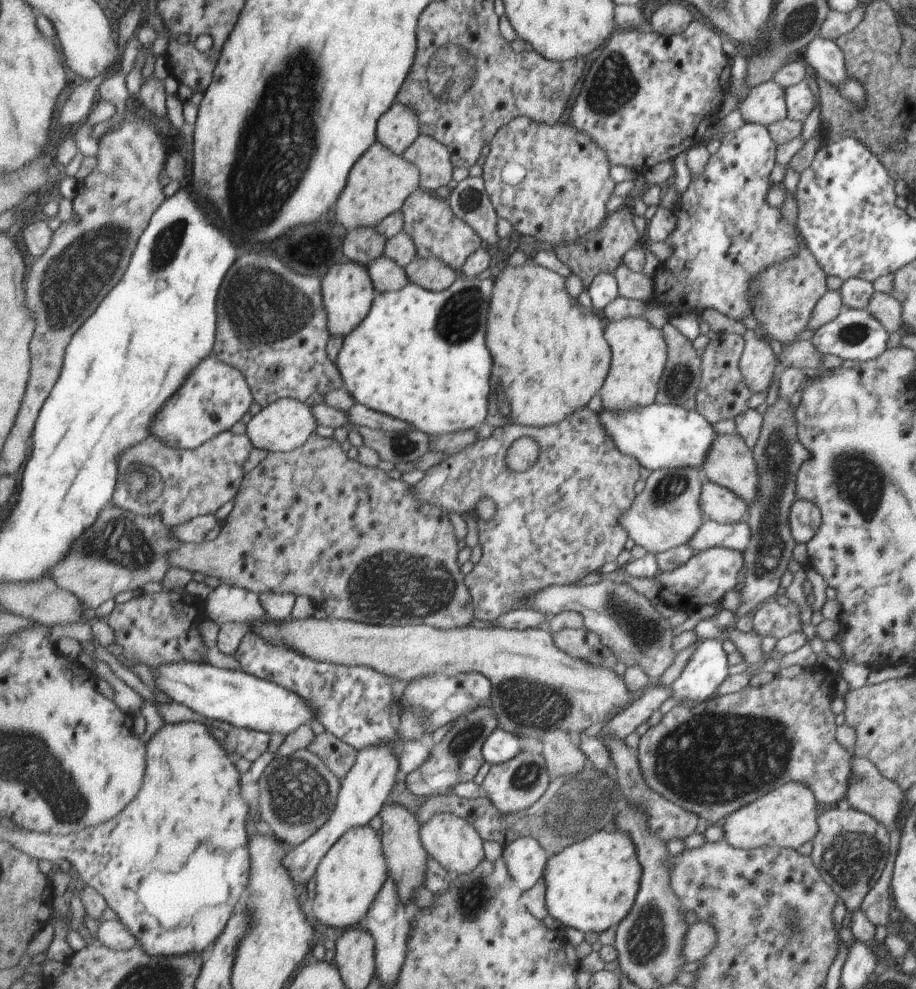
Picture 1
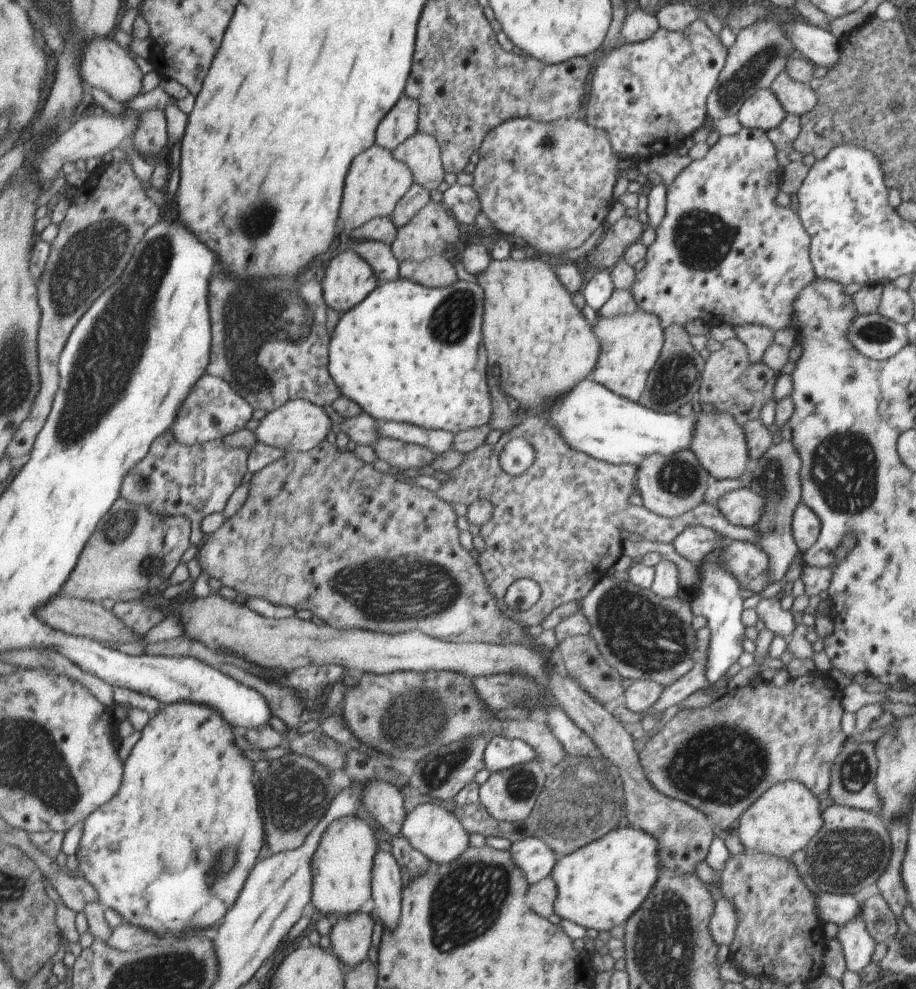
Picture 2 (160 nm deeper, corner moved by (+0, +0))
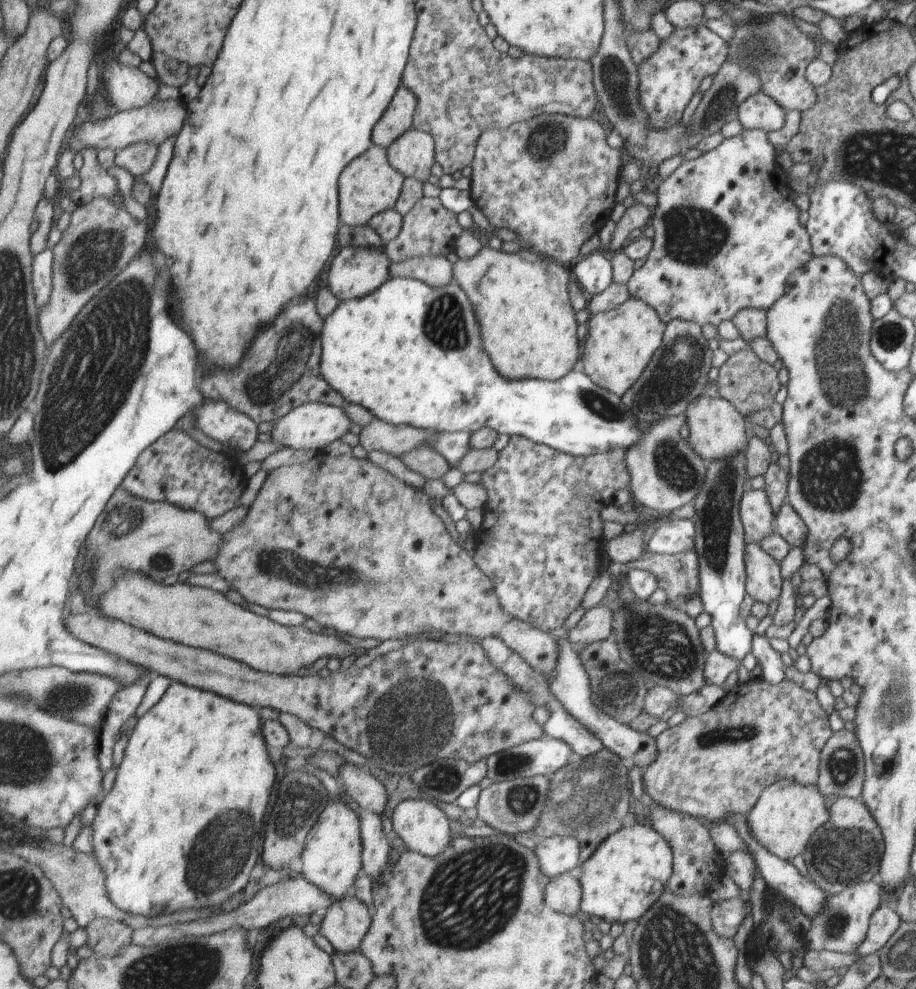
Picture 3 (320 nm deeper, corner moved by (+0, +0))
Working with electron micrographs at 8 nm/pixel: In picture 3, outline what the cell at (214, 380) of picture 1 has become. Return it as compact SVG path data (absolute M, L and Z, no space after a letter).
M210 399L206 403L193 412L196 416L195 426L207 436L231 447L240 449L241 451L251 450L255 446L255 442L259 440L259 426L248 415L237 409L232 409L225 403L215 403Z

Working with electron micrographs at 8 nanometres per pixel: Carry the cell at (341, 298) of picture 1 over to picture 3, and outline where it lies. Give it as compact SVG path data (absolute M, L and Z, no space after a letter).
M349 245L341 248L338 254L334 256L328 274L328 285L341 302L370 295L390 279L392 263L386 250L381 247Z

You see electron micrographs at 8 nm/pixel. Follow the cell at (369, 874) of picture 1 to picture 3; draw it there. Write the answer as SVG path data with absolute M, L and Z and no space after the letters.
M329 801L306 838L302 854L302 872L306 879L341 900L353 891L353 884L363 874L363 839L360 816L341 801Z

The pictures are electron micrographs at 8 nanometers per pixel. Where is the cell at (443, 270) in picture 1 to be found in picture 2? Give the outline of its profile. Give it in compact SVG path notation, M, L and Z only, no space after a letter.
M447 255L431 257L421 262L402 262L400 263L400 277L435 288L450 287L459 281L457 270L454 264L449 262Z

